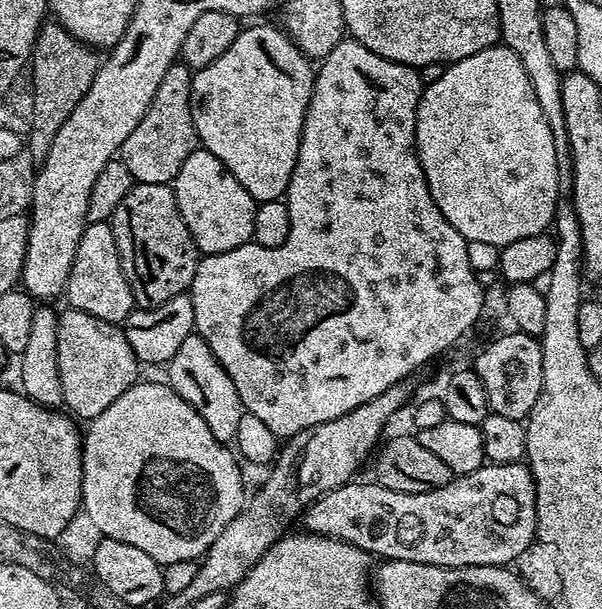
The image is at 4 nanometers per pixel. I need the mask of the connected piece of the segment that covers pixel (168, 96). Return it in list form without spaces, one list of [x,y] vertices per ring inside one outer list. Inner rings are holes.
[[[177,62],[166,70],[162,86],[154,94],[154,102],[146,114],[134,126],[130,138],[121,146],[118,159],[130,170],[133,181],[137,184],[166,184],[175,181],[182,162],[196,151],[198,141],[196,127],[192,117],[192,77],[193,69],[183,62]]]

